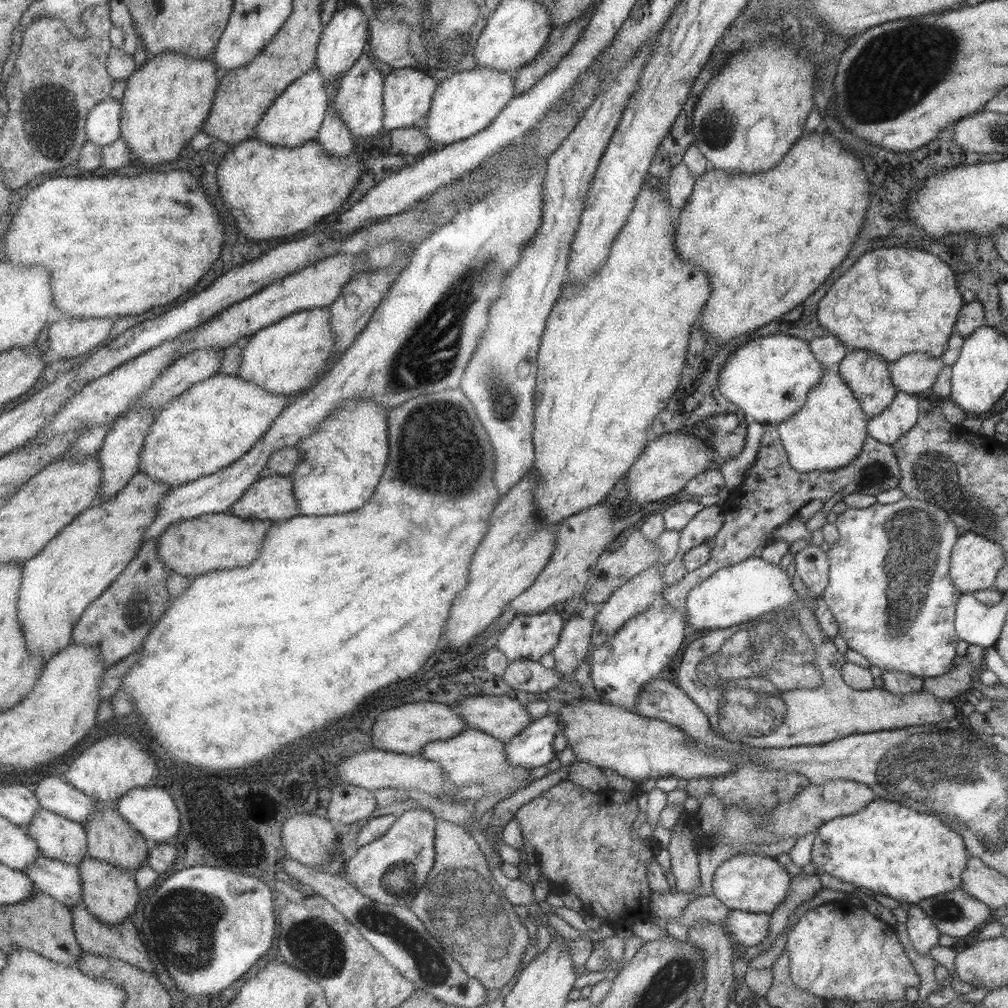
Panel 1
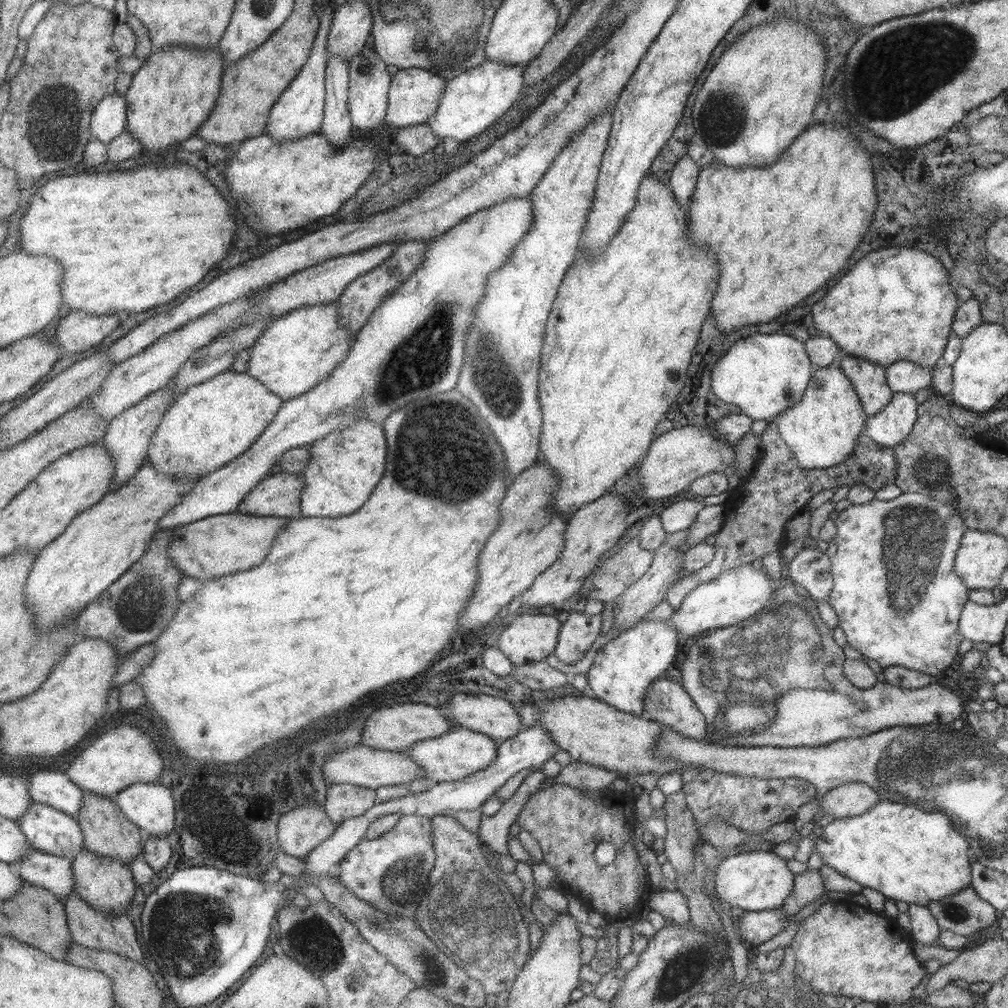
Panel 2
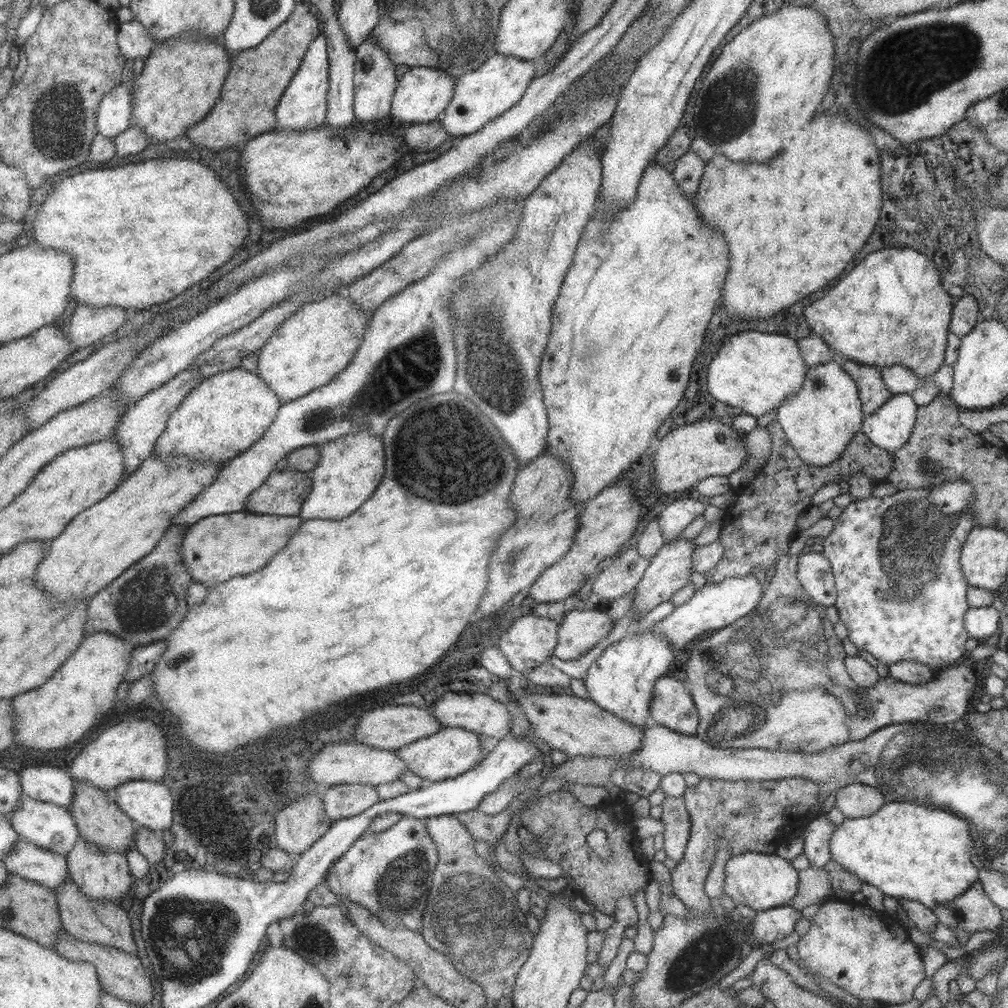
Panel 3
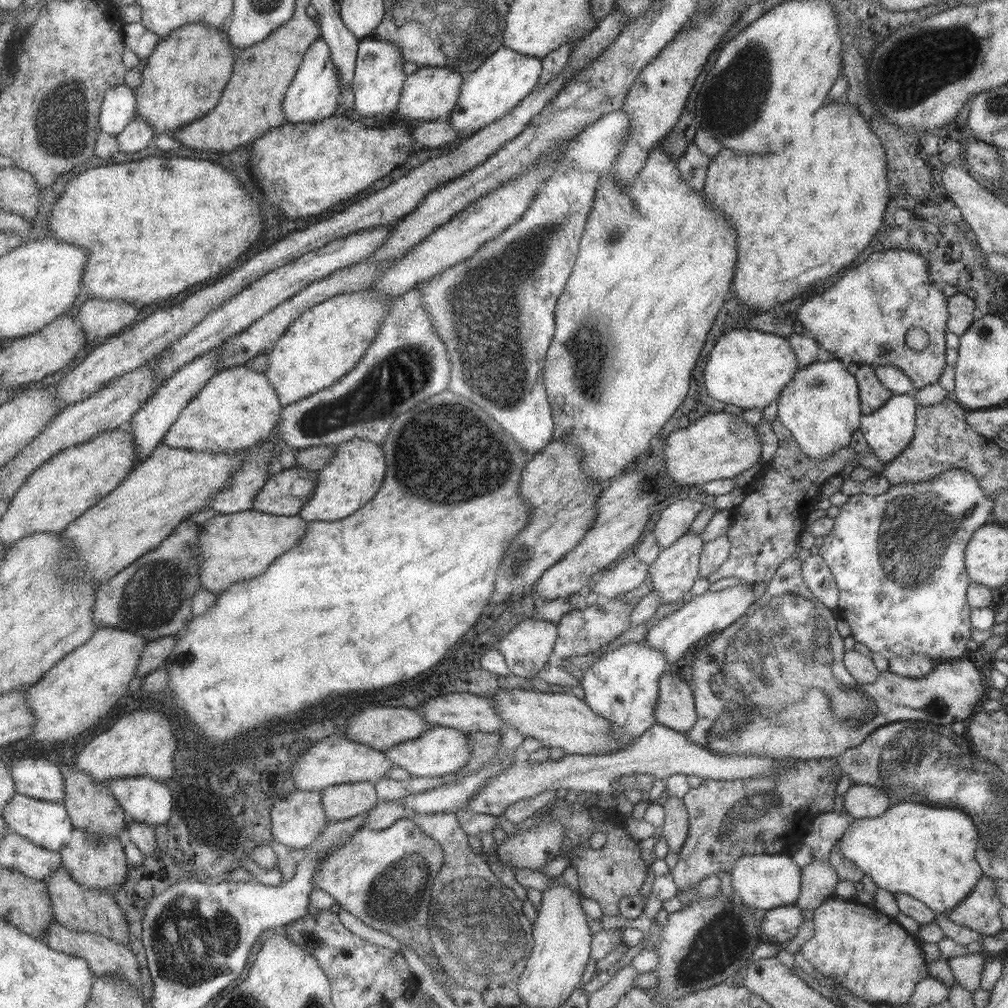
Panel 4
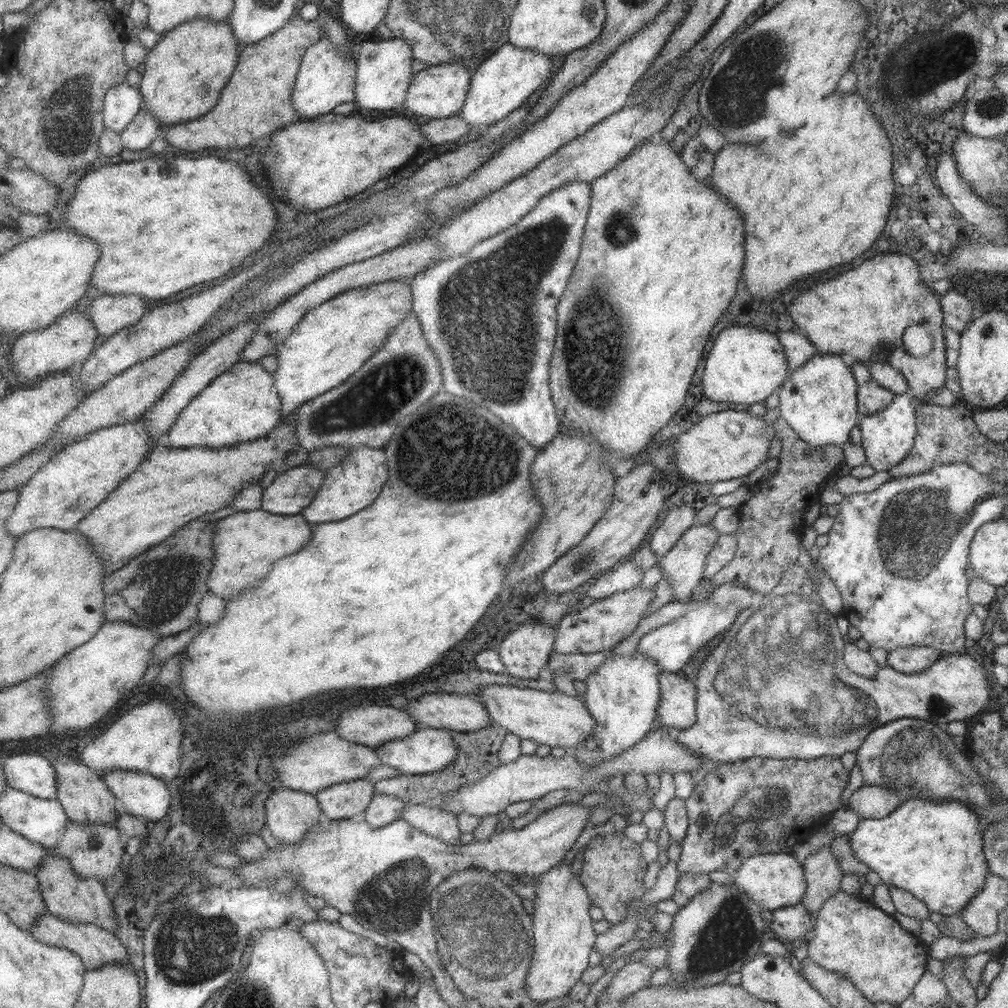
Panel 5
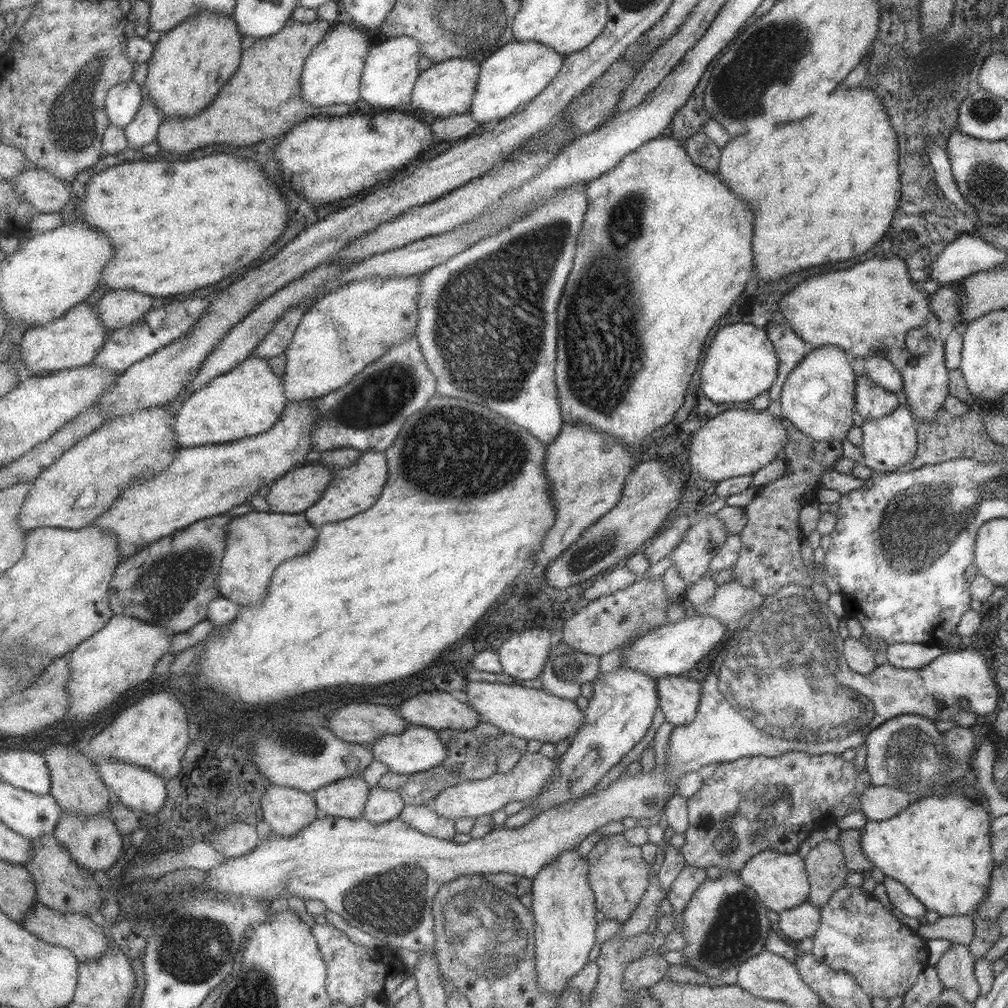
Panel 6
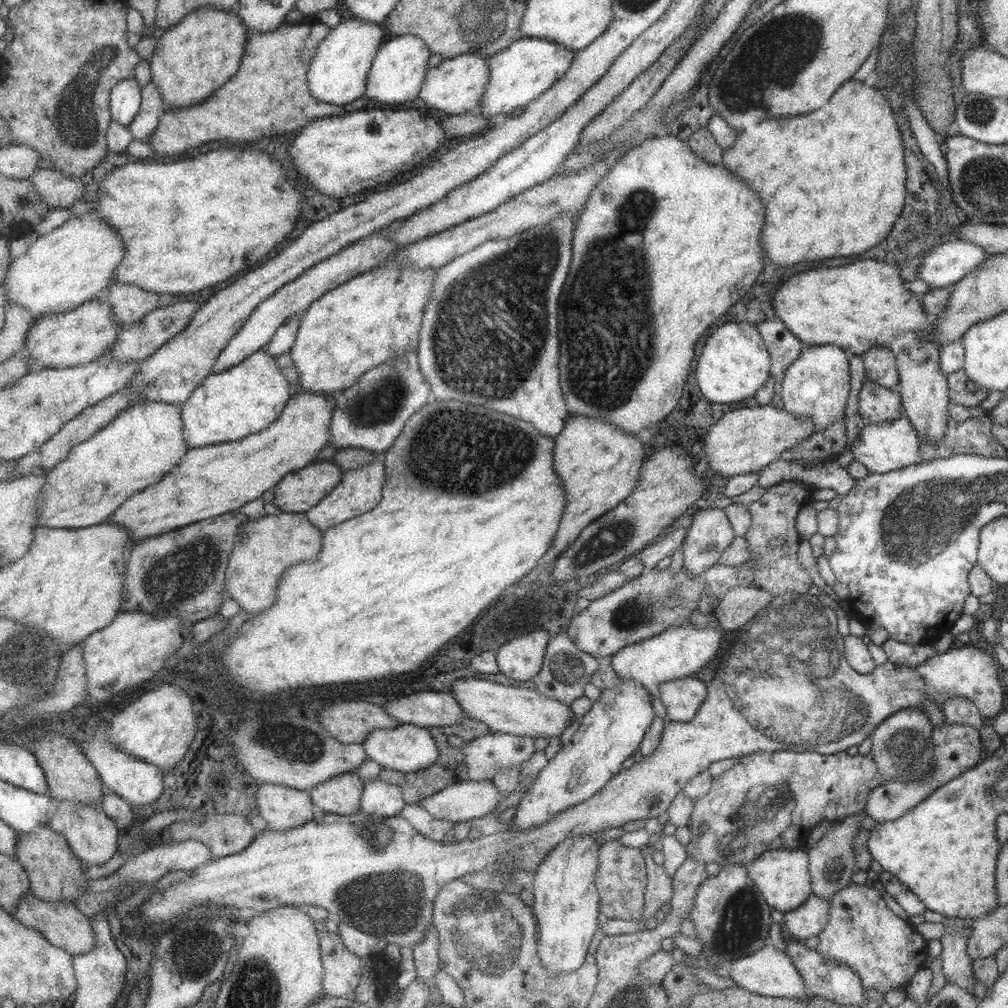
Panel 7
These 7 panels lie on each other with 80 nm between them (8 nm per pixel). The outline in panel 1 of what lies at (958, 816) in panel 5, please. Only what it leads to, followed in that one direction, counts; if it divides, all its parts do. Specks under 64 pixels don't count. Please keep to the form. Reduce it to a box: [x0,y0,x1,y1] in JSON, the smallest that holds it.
[810,798,969,905]

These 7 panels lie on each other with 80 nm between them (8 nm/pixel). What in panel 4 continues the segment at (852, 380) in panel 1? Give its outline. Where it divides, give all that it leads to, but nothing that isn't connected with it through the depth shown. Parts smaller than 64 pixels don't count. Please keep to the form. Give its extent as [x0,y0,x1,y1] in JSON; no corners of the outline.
[846,362,892,414]

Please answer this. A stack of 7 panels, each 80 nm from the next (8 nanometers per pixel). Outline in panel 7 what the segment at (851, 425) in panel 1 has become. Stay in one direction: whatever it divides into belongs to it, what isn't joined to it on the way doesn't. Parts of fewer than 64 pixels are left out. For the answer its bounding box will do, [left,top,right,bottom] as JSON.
[780,345,849,433]

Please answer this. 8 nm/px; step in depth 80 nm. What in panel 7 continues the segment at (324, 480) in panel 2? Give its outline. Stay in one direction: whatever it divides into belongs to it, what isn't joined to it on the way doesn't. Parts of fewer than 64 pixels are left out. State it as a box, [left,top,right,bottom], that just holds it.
[308,452,387,531]

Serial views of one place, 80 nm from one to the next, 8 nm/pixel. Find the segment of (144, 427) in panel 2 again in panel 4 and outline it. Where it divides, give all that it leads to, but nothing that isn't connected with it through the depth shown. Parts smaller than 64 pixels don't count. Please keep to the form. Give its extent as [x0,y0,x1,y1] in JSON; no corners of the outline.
[131,348,222,462]

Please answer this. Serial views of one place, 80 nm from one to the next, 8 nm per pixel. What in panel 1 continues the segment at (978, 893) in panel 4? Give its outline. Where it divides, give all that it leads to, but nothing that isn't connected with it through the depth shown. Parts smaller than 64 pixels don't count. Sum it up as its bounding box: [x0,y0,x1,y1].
[919,889,992,937]

